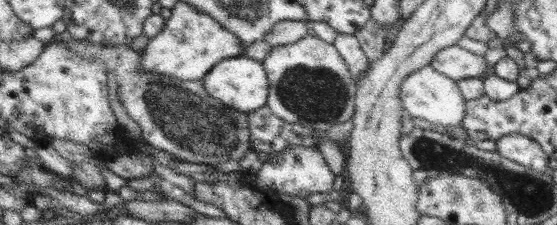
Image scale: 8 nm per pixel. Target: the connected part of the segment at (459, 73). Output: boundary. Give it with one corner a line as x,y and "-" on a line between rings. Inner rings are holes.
460,45
443,49
432,62
432,67
456,82
469,78
486,78
489,75
488,58
476,55

